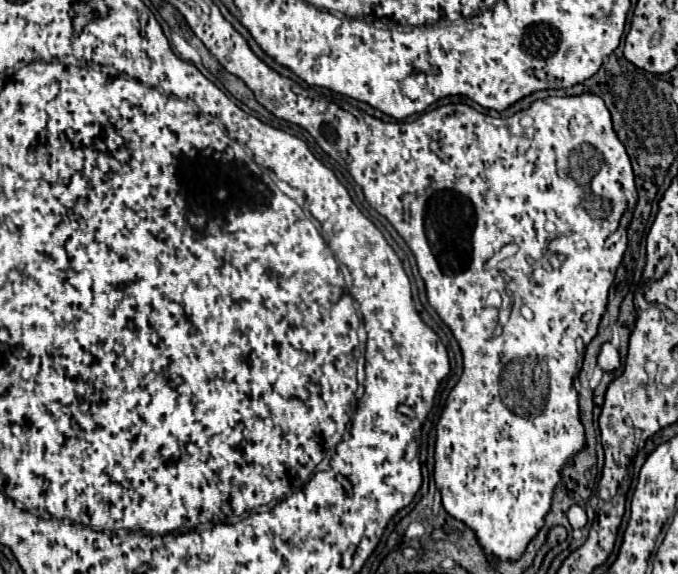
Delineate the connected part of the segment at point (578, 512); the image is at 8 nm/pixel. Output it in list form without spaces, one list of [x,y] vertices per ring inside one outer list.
[[[573,505],[573,507],[569,509],[567,517],[569,517],[569,523],[571,523],[573,529],[583,529],[583,527],[587,525],[587,513],[585,513],[585,509],[579,507],[579,505]]]

